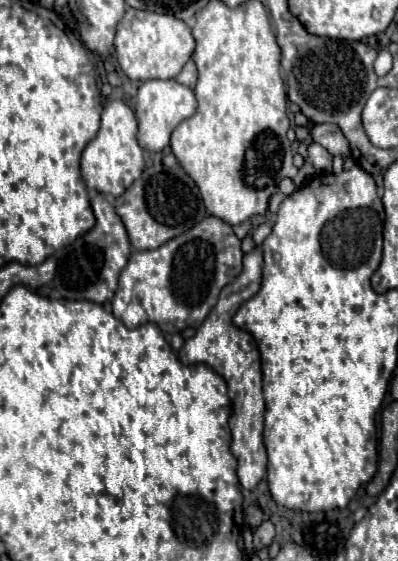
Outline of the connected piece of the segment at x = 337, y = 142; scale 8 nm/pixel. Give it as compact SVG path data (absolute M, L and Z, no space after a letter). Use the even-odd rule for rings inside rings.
M320 123L314 125L312 129L312 139L316 143L320 143L322 147L326 147L332 155L340 155L342 159L350 157L350 147L348 147L348 139L344 139L344 133L332 125L332 123Z

